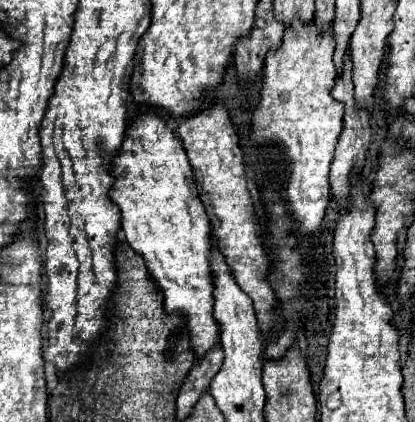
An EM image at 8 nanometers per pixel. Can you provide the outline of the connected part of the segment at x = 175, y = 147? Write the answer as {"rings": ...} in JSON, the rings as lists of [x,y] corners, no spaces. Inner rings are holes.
{"rings":[[[142,112],[134,124],[126,130],[118,154],[110,162],[114,184],[110,188],[110,198],[118,204],[122,214],[122,232],[126,242],[144,256],[148,272],[160,284],[164,292],[164,308],[168,312],[182,312],[188,318],[188,330],[192,334],[192,348],[196,356],[208,352],[218,342],[220,330],[218,322],[212,316],[212,274],[210,274],[210,222],[204,212],[204,204],[198,198],[198,188],[192,180],[192,170],[182,148],[182,142],[166,126],[166,122],[154,112]]]}

